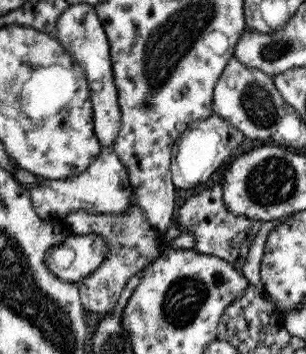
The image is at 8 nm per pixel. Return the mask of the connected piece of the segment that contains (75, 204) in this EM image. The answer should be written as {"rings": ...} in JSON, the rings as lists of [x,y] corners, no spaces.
{"rings":[[[112,146],[103,147],[97,160],[93,160],[89,168],[77,176],[65,180],[49,180],[43,177],[39,179],[40,185],[30,190],[30,197],[37,214],[43,220],[51,218],[52,222],[64,219],[69,212],[75,212],[79,208],[84,208],[93,214],[123,212],[129,208],[131,200],[135,197],[130,180],[128,180],[126,166]]]}

